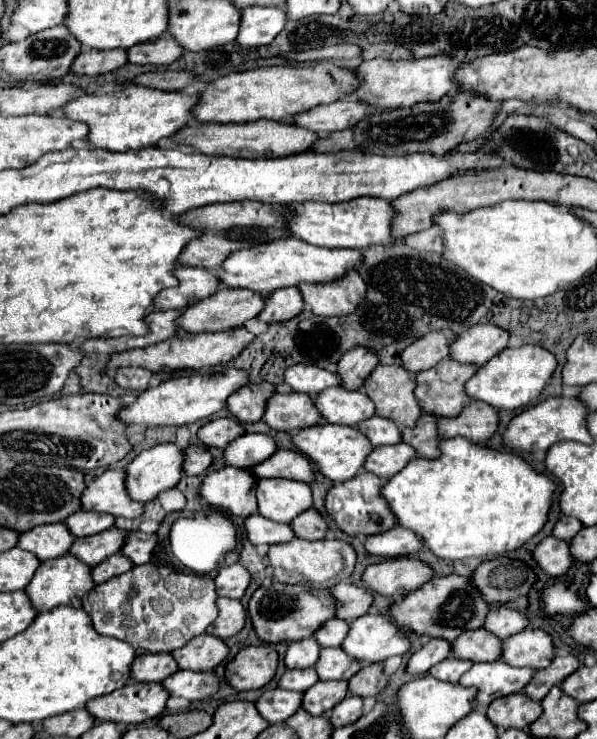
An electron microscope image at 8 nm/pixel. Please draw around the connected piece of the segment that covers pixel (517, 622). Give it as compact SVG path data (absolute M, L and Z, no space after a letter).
M491 607L485 623L483 623L483 629L487 629L489 633L493 633L497 639L507 639L519 631L523 631L527 627L527 617L513 611L513 609L507 609L507 607Z

